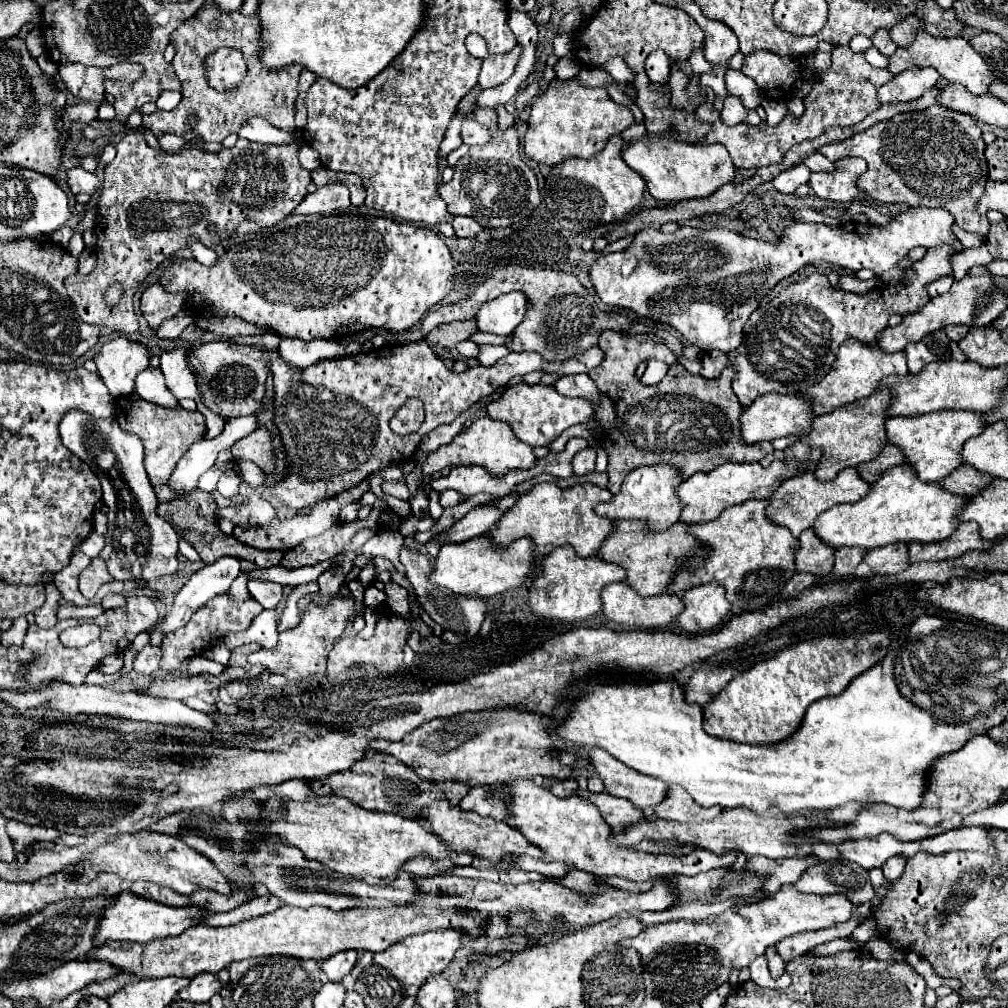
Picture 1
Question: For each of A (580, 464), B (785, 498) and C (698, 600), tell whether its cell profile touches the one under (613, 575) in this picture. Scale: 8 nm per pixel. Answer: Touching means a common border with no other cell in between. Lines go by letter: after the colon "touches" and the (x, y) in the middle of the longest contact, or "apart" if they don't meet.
A: apart
B: apart
C: apart

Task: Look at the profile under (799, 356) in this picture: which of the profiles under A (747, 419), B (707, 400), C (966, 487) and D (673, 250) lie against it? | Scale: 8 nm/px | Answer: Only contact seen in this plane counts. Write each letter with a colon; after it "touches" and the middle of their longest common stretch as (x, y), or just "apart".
A: touches (771, 392)
B: touches (720, 374)
C: apart
D: touches (741, 339)

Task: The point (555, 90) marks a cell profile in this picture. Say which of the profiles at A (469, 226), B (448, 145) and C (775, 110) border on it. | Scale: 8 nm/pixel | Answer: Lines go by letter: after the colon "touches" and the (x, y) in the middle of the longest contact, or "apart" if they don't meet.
A: apart
B: apart
C: apart

